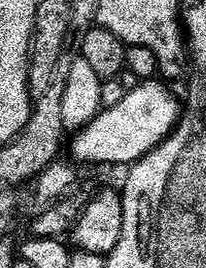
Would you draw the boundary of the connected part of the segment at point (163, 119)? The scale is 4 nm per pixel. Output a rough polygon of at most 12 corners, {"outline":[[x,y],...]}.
{"outline":[[159,80],[70,139],[79,162],[130,167],[171,134],[181,102]]}

